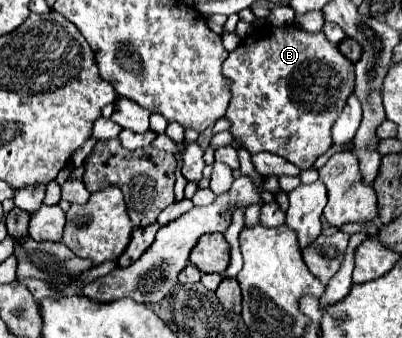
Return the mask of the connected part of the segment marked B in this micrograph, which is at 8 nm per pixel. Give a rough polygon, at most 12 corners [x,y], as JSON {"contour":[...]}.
{"contour":[[264,24],[228,54],[250,154],[310,168],[354,92],[324,34]]}

